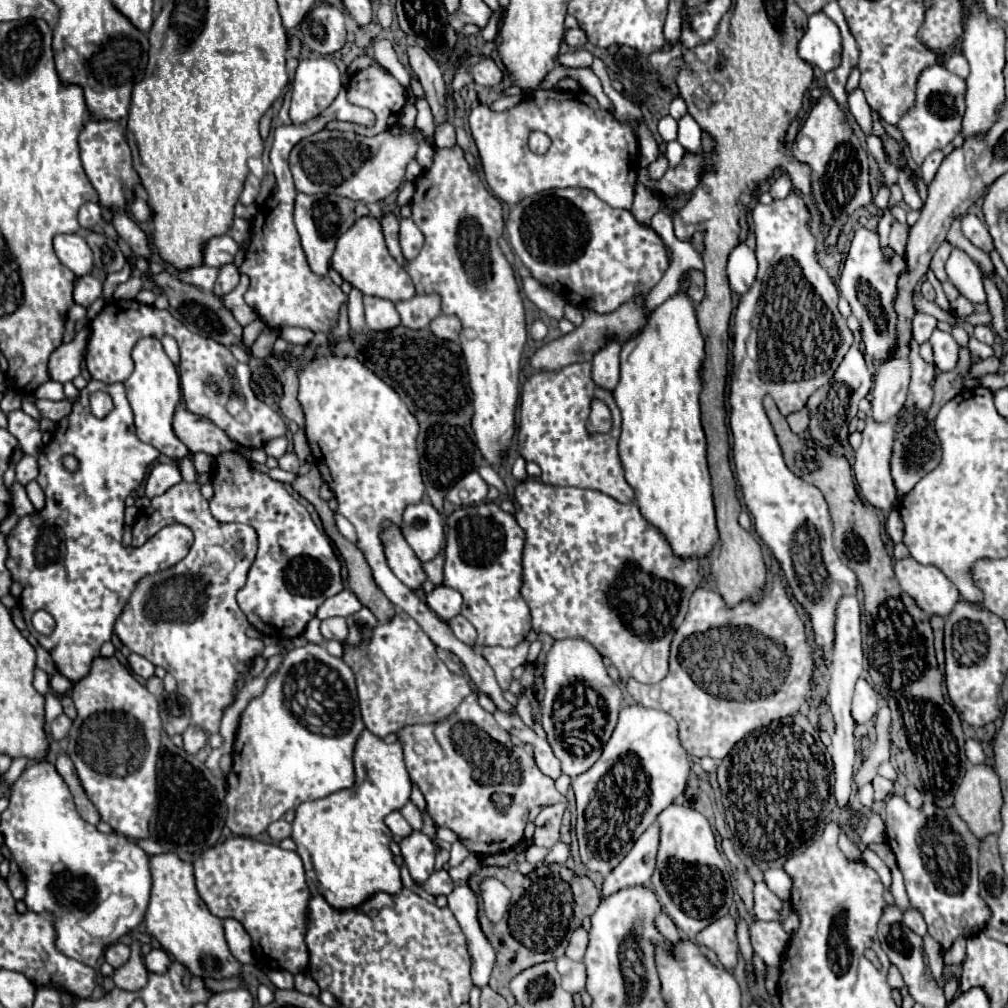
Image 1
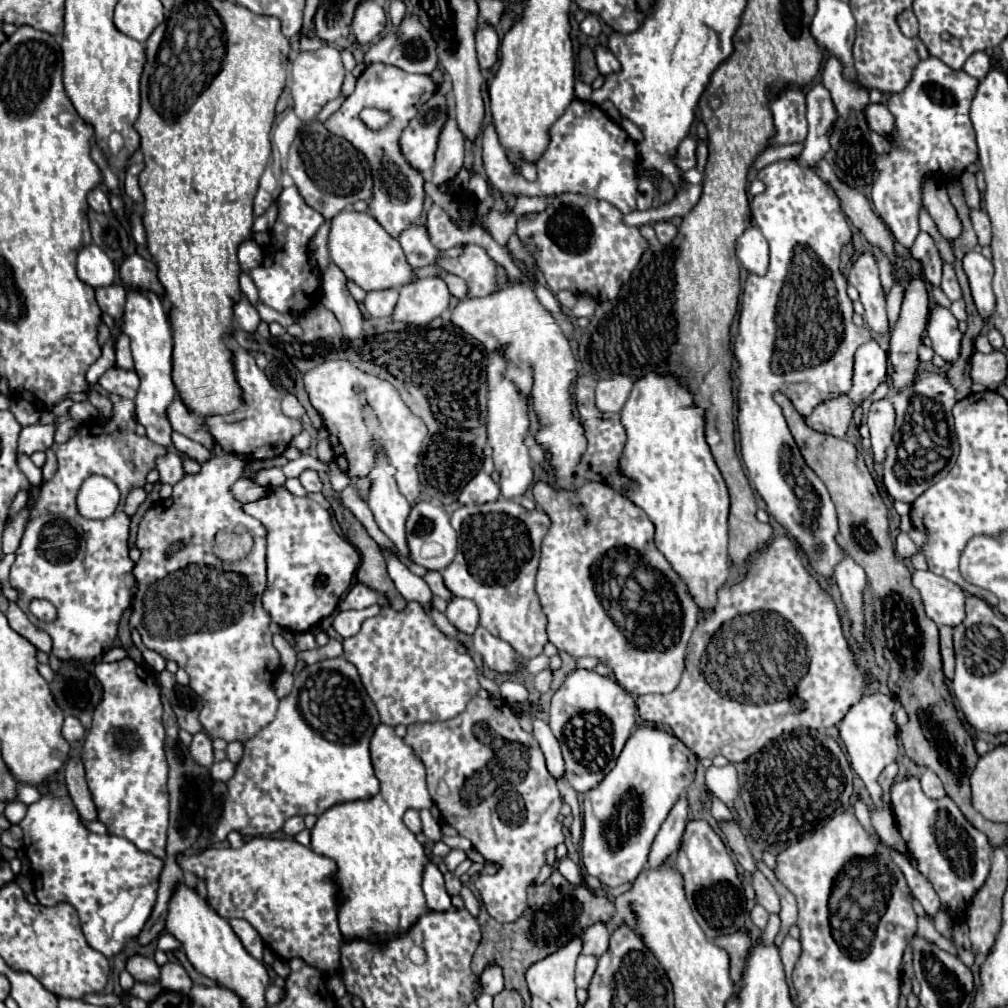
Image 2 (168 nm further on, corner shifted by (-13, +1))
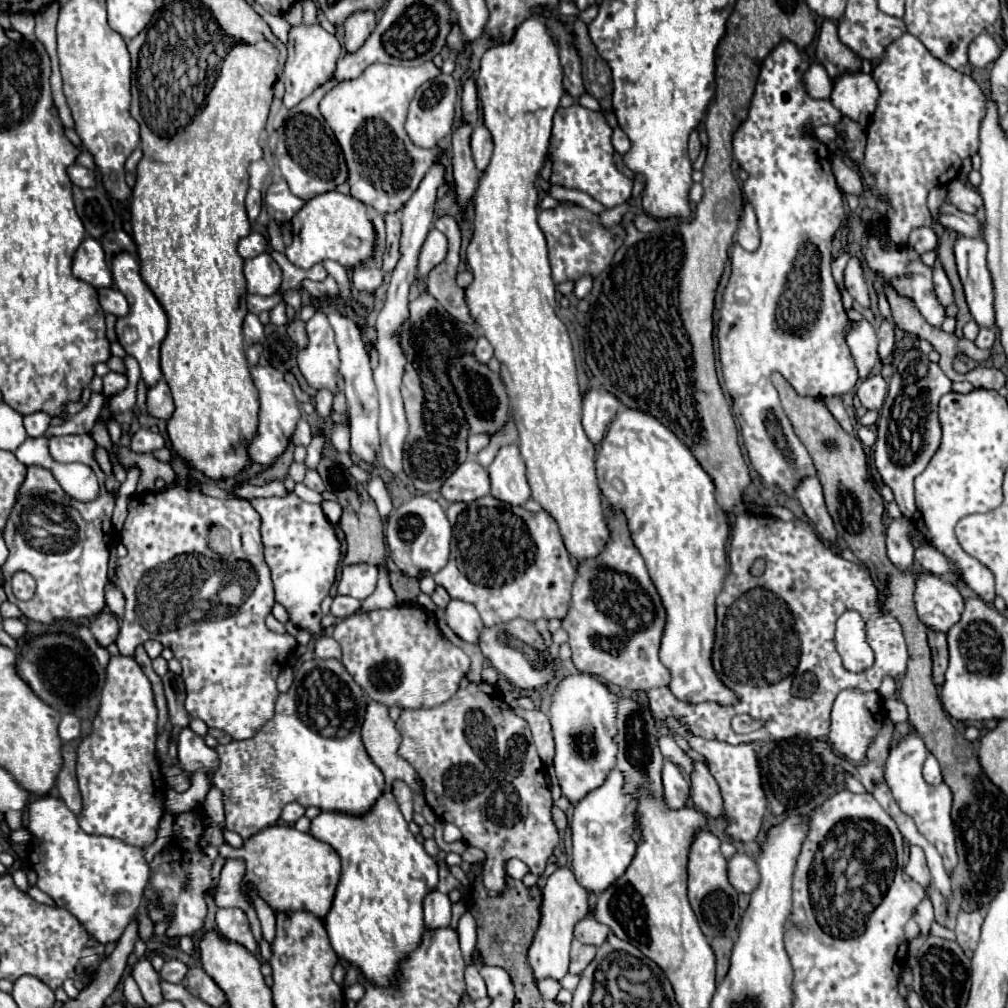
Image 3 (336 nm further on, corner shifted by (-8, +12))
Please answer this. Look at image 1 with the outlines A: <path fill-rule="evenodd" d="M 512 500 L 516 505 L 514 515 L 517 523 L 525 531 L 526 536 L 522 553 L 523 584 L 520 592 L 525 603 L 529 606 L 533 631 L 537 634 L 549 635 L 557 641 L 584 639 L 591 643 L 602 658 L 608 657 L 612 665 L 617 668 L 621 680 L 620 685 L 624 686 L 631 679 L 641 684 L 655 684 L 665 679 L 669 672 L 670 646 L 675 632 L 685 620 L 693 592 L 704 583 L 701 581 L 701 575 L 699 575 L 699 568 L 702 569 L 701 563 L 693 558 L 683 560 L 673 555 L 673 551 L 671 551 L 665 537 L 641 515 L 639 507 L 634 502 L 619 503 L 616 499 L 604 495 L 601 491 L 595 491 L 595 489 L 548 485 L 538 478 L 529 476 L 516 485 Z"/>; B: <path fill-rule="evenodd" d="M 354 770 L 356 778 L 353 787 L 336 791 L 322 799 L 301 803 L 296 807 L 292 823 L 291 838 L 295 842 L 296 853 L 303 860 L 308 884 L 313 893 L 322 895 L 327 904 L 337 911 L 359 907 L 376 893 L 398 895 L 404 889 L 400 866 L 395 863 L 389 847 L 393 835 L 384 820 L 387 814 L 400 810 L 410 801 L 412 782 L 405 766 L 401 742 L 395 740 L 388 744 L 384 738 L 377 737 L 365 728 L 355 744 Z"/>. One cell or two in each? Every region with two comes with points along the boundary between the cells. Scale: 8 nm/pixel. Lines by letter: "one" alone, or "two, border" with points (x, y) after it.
A: one
B: one

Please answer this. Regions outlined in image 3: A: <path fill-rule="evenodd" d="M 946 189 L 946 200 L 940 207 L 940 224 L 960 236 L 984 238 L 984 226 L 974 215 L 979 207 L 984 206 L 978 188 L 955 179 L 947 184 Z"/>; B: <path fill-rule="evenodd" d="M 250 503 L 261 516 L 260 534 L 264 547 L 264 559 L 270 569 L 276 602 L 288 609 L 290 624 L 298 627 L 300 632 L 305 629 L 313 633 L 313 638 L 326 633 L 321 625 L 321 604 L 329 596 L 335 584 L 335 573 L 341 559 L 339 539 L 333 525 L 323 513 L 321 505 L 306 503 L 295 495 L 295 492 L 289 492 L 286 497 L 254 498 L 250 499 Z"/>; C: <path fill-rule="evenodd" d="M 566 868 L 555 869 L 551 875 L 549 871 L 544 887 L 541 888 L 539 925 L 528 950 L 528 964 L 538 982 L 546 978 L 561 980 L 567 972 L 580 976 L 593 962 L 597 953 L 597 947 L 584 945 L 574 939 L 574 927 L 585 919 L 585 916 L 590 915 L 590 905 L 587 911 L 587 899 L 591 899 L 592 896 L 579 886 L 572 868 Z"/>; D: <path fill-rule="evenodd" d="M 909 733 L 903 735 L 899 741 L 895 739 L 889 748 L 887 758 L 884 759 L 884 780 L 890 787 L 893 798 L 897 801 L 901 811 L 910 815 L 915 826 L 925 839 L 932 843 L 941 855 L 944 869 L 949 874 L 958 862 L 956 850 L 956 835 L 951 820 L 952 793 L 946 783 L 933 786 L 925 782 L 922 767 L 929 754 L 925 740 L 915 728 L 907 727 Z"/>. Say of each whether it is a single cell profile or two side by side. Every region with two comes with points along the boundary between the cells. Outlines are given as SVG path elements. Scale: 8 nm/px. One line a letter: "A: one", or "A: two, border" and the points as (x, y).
A: two, border (945, 202), (949, 202), (963, 212), (973, 214)
B: one
C: two, border (573, 937), (570, 942), (568, 971)
D: one

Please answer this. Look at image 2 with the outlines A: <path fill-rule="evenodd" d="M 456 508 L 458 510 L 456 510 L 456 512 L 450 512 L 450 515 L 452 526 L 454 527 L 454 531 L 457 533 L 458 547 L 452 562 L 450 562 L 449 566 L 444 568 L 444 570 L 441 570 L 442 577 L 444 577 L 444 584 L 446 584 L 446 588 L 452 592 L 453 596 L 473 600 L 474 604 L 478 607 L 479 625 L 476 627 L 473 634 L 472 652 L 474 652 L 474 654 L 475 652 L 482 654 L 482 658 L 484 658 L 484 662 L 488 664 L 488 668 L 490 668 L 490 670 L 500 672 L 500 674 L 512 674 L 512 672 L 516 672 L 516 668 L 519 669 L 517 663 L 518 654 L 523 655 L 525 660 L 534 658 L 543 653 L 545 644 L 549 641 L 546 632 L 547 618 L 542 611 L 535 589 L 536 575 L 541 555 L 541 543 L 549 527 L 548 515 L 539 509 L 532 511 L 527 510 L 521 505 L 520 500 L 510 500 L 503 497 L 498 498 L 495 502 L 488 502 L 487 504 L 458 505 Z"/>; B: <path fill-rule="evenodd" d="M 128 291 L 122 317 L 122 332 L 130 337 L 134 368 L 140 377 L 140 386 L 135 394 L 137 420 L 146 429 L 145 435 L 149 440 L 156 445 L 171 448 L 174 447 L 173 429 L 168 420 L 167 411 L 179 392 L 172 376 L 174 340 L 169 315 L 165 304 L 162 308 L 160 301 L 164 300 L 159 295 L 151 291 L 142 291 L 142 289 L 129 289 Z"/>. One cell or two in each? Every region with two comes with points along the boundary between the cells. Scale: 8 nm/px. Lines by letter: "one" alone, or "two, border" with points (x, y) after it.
A: two, border (479, 625), (503, 639), (517, 654)
B: one

